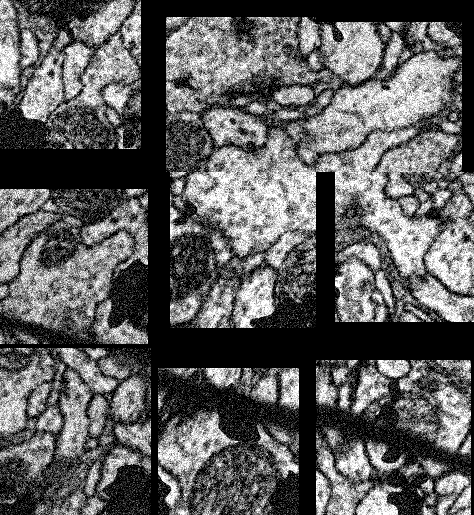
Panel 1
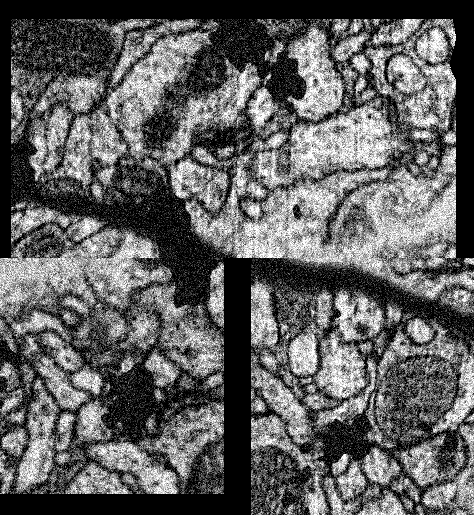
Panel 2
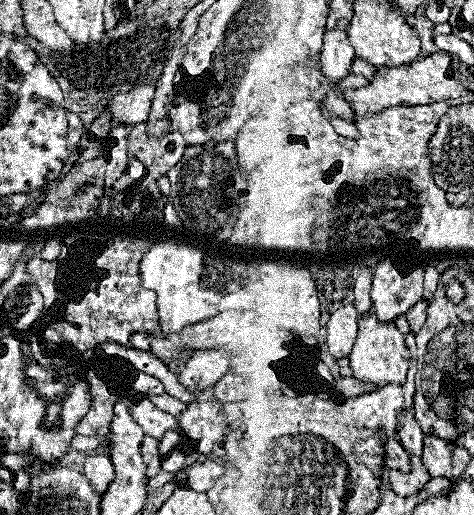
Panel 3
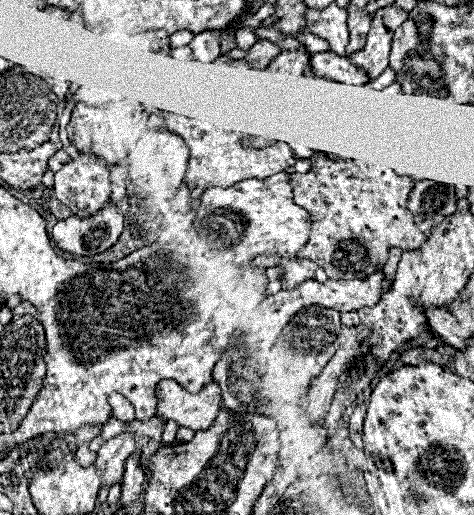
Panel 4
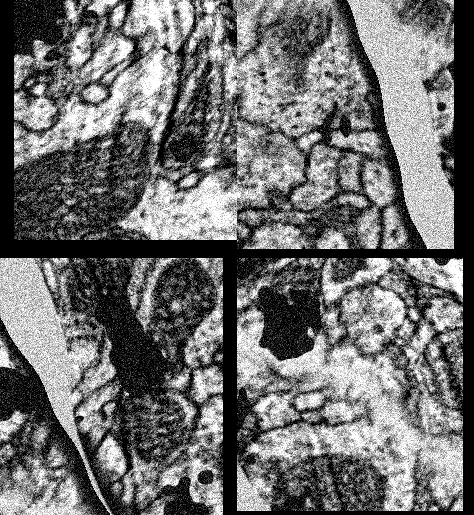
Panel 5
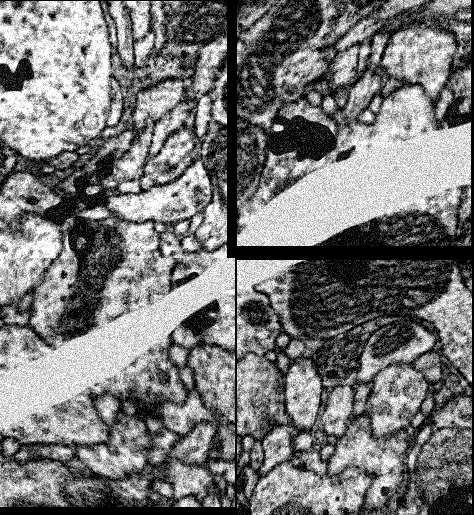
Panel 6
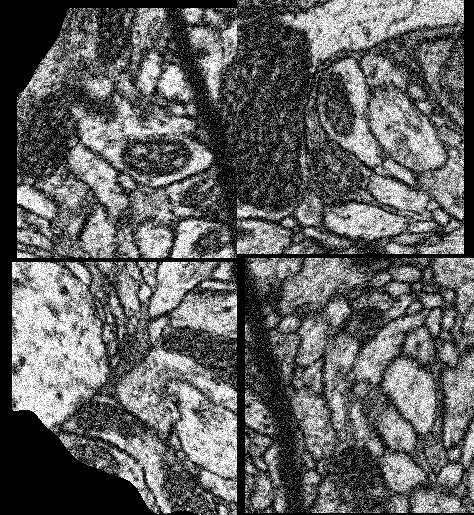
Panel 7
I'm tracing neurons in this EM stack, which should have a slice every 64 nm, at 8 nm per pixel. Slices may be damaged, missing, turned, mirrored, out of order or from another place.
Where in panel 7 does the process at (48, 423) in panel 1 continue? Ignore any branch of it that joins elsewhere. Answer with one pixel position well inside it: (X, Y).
(401, 473)

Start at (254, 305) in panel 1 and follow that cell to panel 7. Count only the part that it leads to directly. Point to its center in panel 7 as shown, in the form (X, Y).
(360, 221)

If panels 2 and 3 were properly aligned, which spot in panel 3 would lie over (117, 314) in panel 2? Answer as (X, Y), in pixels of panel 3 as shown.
(187, 343)

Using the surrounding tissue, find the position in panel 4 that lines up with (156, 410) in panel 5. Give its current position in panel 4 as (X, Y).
(252, 376)

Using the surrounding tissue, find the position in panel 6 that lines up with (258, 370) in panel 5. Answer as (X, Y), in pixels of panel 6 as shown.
(276, 403)

